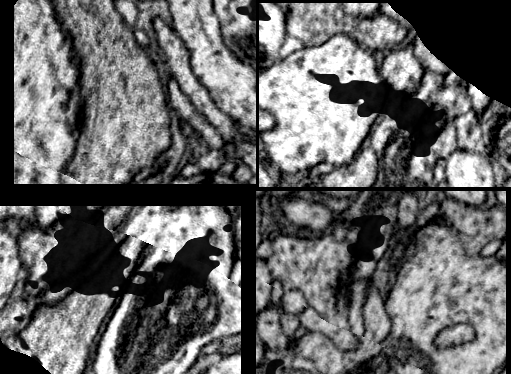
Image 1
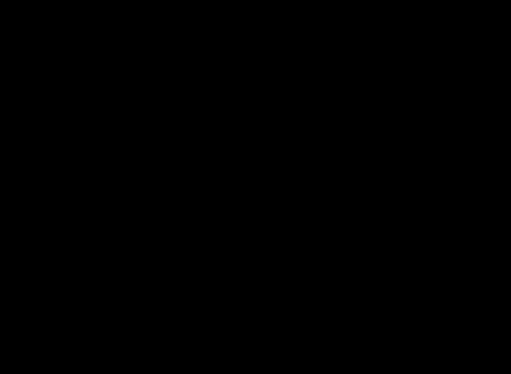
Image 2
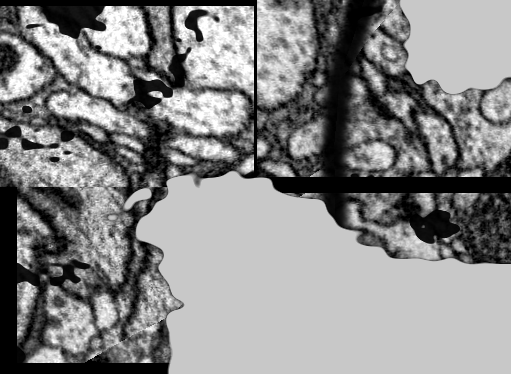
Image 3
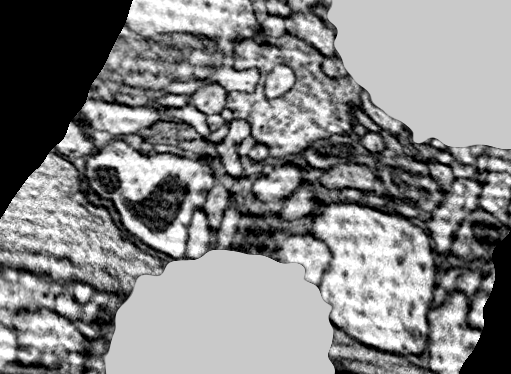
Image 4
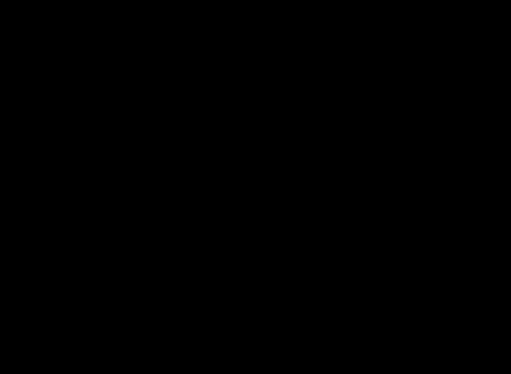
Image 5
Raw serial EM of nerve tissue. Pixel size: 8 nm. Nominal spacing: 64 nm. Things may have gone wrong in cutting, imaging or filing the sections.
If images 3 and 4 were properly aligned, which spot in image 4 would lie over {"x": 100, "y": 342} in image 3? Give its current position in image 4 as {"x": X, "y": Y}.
{"x": 35, "y": 299}

